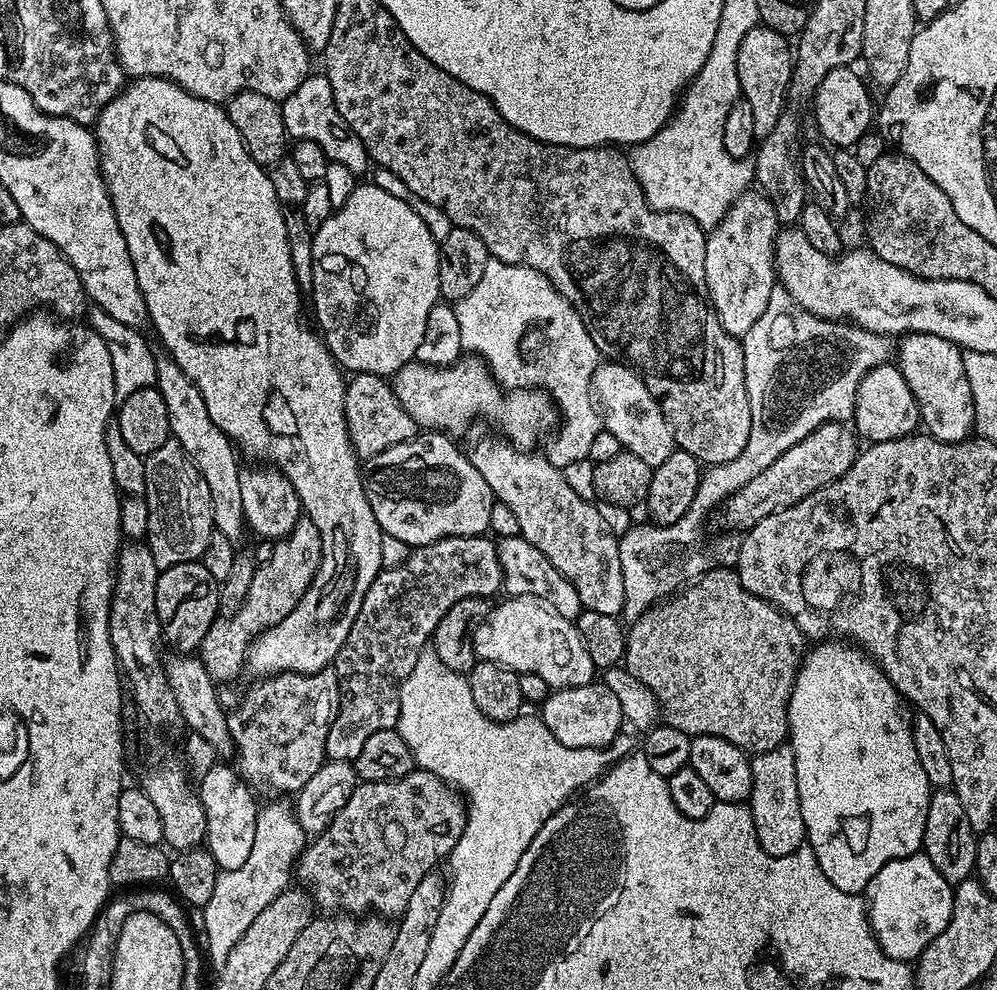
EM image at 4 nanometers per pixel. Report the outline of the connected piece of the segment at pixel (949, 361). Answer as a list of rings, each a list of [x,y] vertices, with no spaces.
[[[922,332],[907,333],[899,344],[898,367],[902,378],[906,378],[906,386],[910,386],[914,394],[920,423],[927,435],[947,444],[959,444],[961,440],[969,439],[976,426],[976,415],[970,382],[966,378],[964,352],[954,342],[938,338],[938,334]]]

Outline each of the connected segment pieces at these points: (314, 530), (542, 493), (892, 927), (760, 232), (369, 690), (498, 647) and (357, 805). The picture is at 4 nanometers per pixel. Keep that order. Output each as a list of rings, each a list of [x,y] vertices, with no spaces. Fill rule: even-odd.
[[[301,515],[294,530],[283,540],[271,545],[268,561],[256,569],[246,598],[239,608],[227,618],[218,618],[208,627],[208,633],[198,649],[198,655],[210,678],[217,682],[232,680],[240,671],[244,672],[248,650],[256,637],[268,628],[282,622],[296,606],[311,580],[318,574],[322,562],[322,538],[318,526],[309,516]]]
[[[476,440],[472,444],[472,449],[467,449],[466,455],[468,460],[478,470],[478,474],[482,474],[482,478],[486,478],[486,486],[490,486],[493,497],[499,503],[510,506],[511,512],[518,518],[518,526],[520,527],[520,535],[526,538],[526,542],[530,542],[530,546],[538,546],[538,550],[542,550],[542,554],[546,554],[546,558],[550,558],[550,562],[554,566],[554,570],[558,570],[563,576],[569,580],[578,592],[578,598],[581,600],[584,608],[590,610],[598,610],[598,614],[610,614],[619,617],[624,610],[624,587],[622,586],[622,562],[618,558],[618,550],[620,549],[620,541],[617,533],[613,532],[611,526],[604,520],[604,513],[591,500],[583,500],[578,494],[574,494],[574,490],[570,490],[570,482],[564,480],[564,473],[559,468],[555,468],[548,460],[547,455],[537,453],[532,450],[521,450],[507,442],[499,442],[495,444],[492,440]]]
[[[923,851],[886,862],[882,870],[870,878],[866,889],[868,925],[884,953],[895,960],[919,960],[922,950],[926,950],[950,922],[953,891],[953,885],[938,874],[934,862],[930,862]]]
[[[759,190],[743,192],[728,208],[722,222],[707,233],[706,286],[708,299],[722,327],[742,338],[762,318],[770,294],[778,287],[776,234],[782,221],[772,199]]]
[[[487,535],[451,536],[435,540],[433,544],[421,544],[413,547],[400,564],[384,568],[374,582],[370,582],[370,590],[366,590],[366,598],[362,598],[362,610],[358,610],[358,618],[354,618],[354,626],[350,626],[350,634],[346,634],[346,642],[334,661],[340,687],[340,705],[330,726],[330,734],[326,734],[327,759],[354,762],[358,754],[362,754],[362,746],[366,746],[370,734],[396,727],[400,717],[400,684],[410,670],[414,670],[414,662],[418,662],[421,652],[425,651],[432,631],[446,610],[450,610],[454,602],[462,602],[462,598],[492,598],[496,591],[501,591],[504,575],[498,562],[496,545],[497,541]]]
[[[513,596],[505,599],[505,604],[496,604],[486,622],[474,634],[474,648],[477,660],[498,662],[515,672],[529,672],[538,674],[542,682],[548,684],[549,689],[573,688],[583,684],[593,683],[598,670],[594,662],[590,662],[590,654],[586,650],[586,642],[582,642],[582,634],[578,634],[575,623],[571,619],[562,617],[555,609],[549,608],[540,600],[533,597]]]
[[[416,768],[410,774],[406,774],[397,780],[360,782],[357,783],[356,788],[350,794],[350,798],[346,798],[346,806],[342,806],[342,810],[332,816],[331,820],[324,825],[320,835],[315,837],[301,852],[300,859],[296,861],[294,876],[306,889],[308,895],[311,896],[313,905],[317,909],[324,908],[320,910],[325,913],[375,914],[385,918],[399,918],[403,916],[406,910],[406,902],[410,902],[414,889],[418,887],[418,882],[422,882],[422,878],[433,875],[439,869],[436,867],[439,864],[443,865],[447,861],[458,842],[458,838],[462,838],[462,830],[466,830],[467,825],[468,810],[463,795],[453,788],[451,784],[447,784],[445,780],[440,780],[434,774],[427,772],[425,768]]]

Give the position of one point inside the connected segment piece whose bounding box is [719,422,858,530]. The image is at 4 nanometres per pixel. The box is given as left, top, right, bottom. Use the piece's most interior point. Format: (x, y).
(825, 454)

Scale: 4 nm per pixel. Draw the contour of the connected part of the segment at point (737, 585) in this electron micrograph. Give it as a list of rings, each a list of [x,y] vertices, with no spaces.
[[[712,568],[704,572],[691,584],[680,589],[675,596],[651,607],[639,620],[635,621],[627,629],[626,650],[624,651],[623,667],[642,686],[646,686],[654,694],[654,698],[660,704],[663,723],[674,726],[674,730],[682,730],[687,736],[713,736],[714,738],[726,738],[726,742],[734,742],[743,752],[755,754],[774,750],[780,744],[788,740],[788,703],[796,676],[800,672],[800,665],[804,663],[806,655],[806,637],[804,632],[784,612],[779,612],[770,602],[750,594],[746,586],[738,578],[735,569]]]

